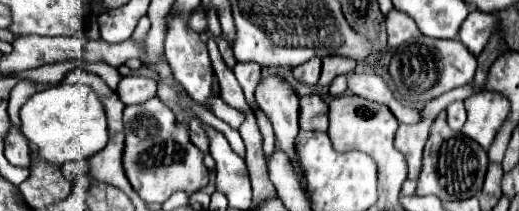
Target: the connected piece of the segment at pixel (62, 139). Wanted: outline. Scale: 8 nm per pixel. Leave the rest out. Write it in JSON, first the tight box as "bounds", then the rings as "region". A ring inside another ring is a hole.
{"bounds":[19,84,107,166],"region":[[[57,84],[57,86],[51,86],[47,90],[43,90],[43,92],[33,94],[21,106],[19,118],[21,118],[21,132],[37,148],[41,160],[45,160],[49,164],[59,164],[61,166],[69,160],[85,160],[91,154],[103,150],[103,146],[107,144],[107,118],[105,118],[103,104],[97,98],[97,94],[83,84]]]}

